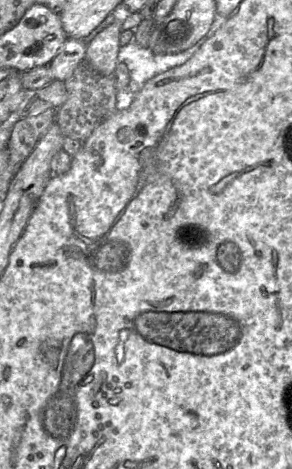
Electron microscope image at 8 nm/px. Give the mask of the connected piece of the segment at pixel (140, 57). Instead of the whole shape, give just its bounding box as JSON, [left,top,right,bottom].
[117,16,228,111]

